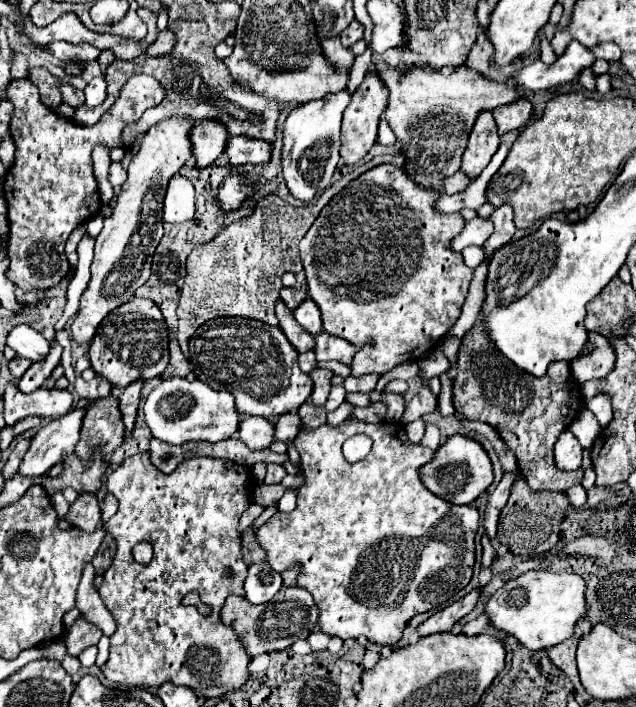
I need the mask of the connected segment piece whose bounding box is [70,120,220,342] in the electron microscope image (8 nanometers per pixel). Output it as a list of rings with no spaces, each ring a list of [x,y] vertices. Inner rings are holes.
[[[164,120],[144,134],[140,150],[128,166],[128,180],[114,200],[114,214],[104,220],[104,230],[96,240],[92,280],[86,292],[82,294],[80,312],[70,326],[74,342],[90,342],[96,334],[98,324],[108,316],[108,312],[128,302],[134,296],[134,292],[144,282],[148,282],[152,274],[152,256],[164,236],[162,206],[170,178],[184,166],[192,152],[198,168],[214,164],[214,160],[220,156],[214,150],[206,150],[202,146],[206,142],[206,128],[208,120],[194,120],[194,126],[192,120]],[[188,128],[192,128],[192,144],[188,144]]]

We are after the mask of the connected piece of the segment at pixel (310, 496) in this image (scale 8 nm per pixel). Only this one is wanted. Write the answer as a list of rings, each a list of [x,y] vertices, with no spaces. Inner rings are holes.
[[[346,420],[340,426],[324,424],[324,426],[316,428],[316,430],[302,430],[296,436],[294,444],[296,444],[296,450],[300,454],[300,460],[304,460],[302,462],[302,470],[304,470],[304,476],[306,476],[306,484],[298,490],[298,506],[290,514],[286,514],[286,512],[274,514],[264,526],[258,528],[256,540],[266,548],[266,552],[268,552],[268,564],[276,572],[284,572],[284,570],[292,568],[294,564],[302,566],[300,576],[298,576],[298,586],[306,588],[314,596],[316,606],[320,608],[320,624],[318,624],[320,632],[326,632],[330,636],[340,636],[342,640],[366,636],[370,642],[390,644],[392,646],[392,644],[396,644],[400,640],[402,630],[406,628],[406,624],[408,624],[408,620],[412,616],[428,612],[428,610],[442,610],[444,606],[448,606],[448,602],[452,600],[452,596],[458,594],[470,582],[472,570],[474,570],[474,560],[476,560],[474,538],[476,538],[476,532],[478,532],[478,526],[480,526],[480,512],[472,504],[468,504],[468,506],[456,506],[456,504],[444,502],[442,498],[438,498],[436,494],[432,494],[428,488],[424,488],[418,470],[426,462],[432,460],[434,452],[430,448],[420,446],[420,444],[412,444],[408,440],[402,424],[386,424],[386,422],[368,424],[368,422],[358,422],[358,420]],[[354,434],[368,434],[374,440],[374,444],[372,444],[370,454],[364,460],[350,464],[350,462],[344,460],[342,444],[344,444],[344,440],[348,440]]]

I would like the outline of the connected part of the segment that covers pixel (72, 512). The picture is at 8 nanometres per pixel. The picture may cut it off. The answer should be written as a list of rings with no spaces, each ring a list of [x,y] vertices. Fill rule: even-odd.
[[[92,494],[78,496],[78,500],[70,506],[64,520],[68,520],[72,526],[76,526],[84,532],[98,530],[102,526],[100,524],[102,520],[100,520],[100,506],[98,506],[96,496],[92,496]]]

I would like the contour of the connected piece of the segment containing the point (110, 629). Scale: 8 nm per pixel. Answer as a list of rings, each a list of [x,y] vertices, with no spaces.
[[[86,562],[80,580],[80,588],[78,588],[76,608],[80,610],[82,616],[88,616],[88,620],[92,620],[106,636],[112,636],[116,632],[116,620],[104,606],[99,591],[94,586],[94,578],[96,578],[94,566],[92,566],[92,562]]]

